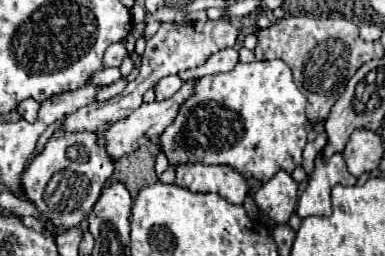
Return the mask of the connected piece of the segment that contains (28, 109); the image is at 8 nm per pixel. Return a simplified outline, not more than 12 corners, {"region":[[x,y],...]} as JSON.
{"region":[[24,100],[18,114],[34,122],[38,118],[38,102]]}

